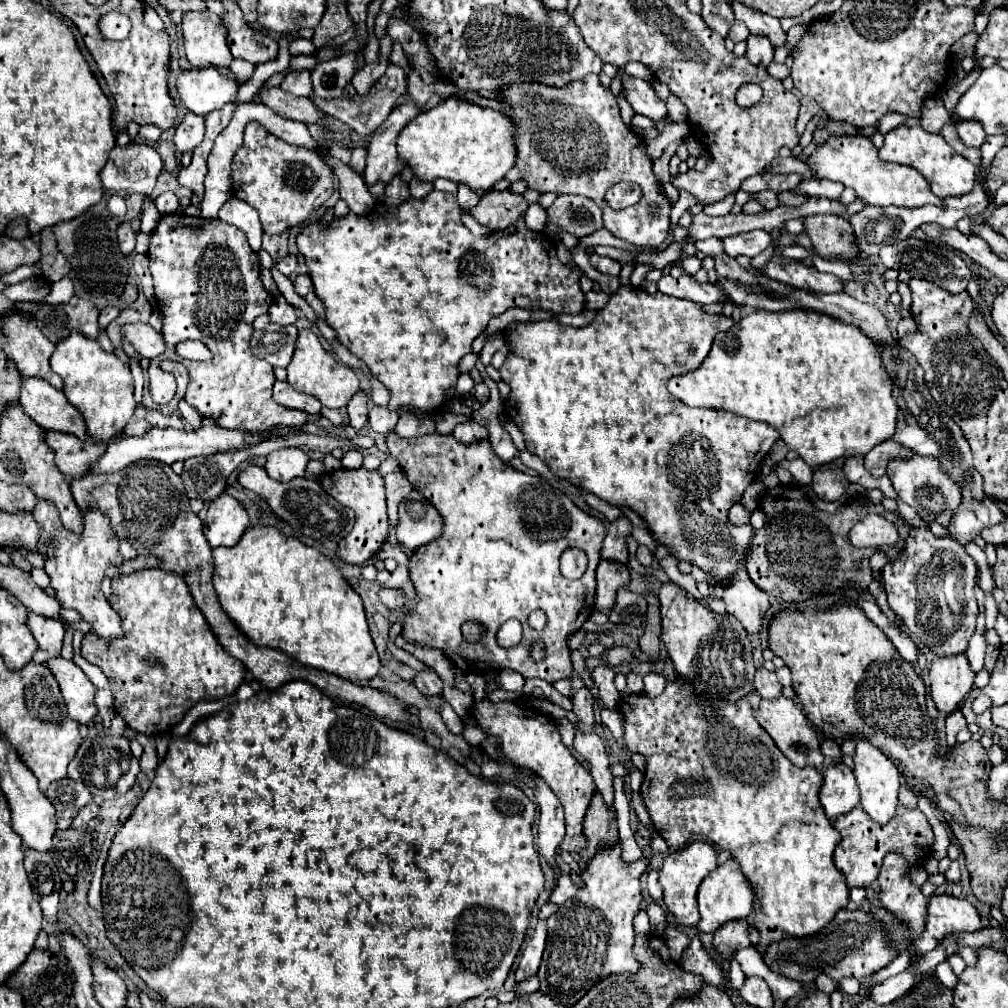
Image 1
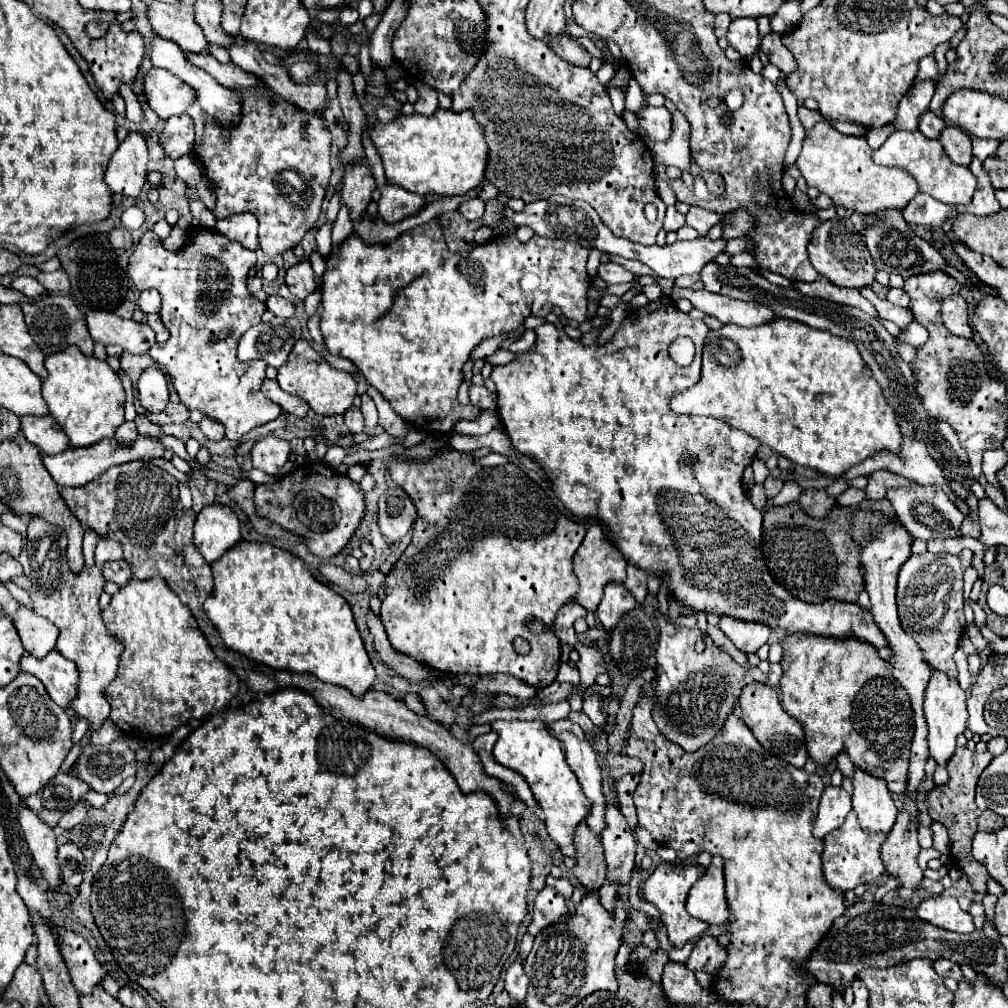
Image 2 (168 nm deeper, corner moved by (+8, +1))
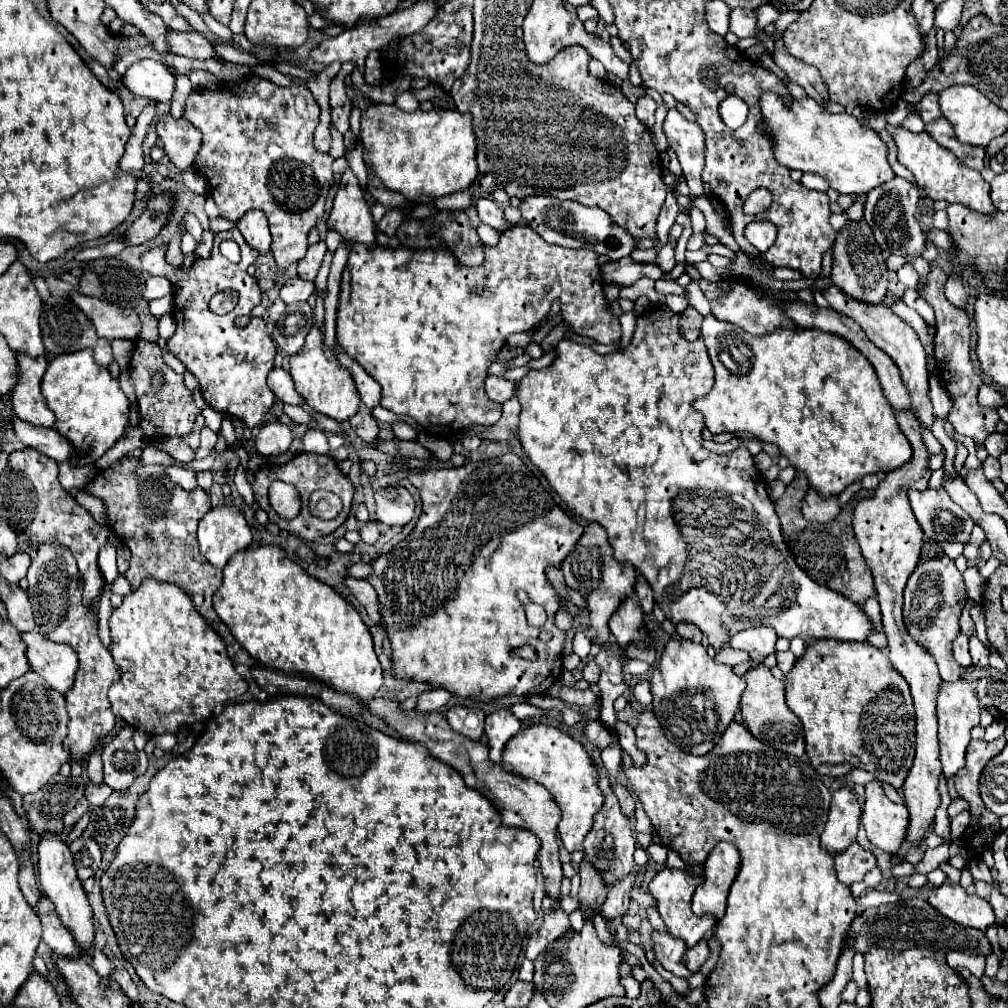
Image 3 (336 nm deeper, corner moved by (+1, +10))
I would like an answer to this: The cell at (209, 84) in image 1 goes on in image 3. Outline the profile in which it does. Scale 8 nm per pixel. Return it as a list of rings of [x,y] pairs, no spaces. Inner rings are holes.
[[[141,60],[131,64],[121,82],[131,94],[155,102],[171,102],[175,90],[175,74],[155,60]]]

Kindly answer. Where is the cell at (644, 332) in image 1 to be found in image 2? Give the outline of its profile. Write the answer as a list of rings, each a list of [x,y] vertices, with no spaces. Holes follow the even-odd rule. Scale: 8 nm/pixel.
[[[660,297],[656,301],[650,301],[644,307],[631,310],[626,319],[620,323],[614,337],[604,345],[584,345],[580,341],[574,341],[562,329],[558,329],[552,323],[544,323],[544,325],[536,327],[534,331],[536,331],[534,347],[530,351],[526,351],[526,353],[518,353],[516,359],[506,363],[506,365],[494,365],[490,379],[496,383],[496,389],[498,389],[496,391],[498,393],[498,415],[502,419],[502,425],[504,425],[512,445],[520,453],[524,453],[526,457],[536,461],[546,471],[546,475],[550,477],[550,481],[554,485],[556,497],[564,503],[564,507],[568,507],[574,515],[600,517],[610,527],[610,539],[618,547],[618,551],[626,557],[626,561],[638,565],[646,573],[654,573],[658,577],[668,575],[666,577],[668,591],[672,595],[676,595],[676,599],[690,605],[692,609],[700,609],[704,613],[712,611],[712,613],[718,613],[718,615],[726,613],[726,615],[732,615],[736,619],[746,619],[746,621],[760,621],[760,623],[766,623],[768,627],[784,627],[788,633],[802,631],[802,633],[814,633],[814,635],[824,635],[824,637],[858,637],[858,639],[864,639],[864,641],[868,641],[868,643],[872,643],[876,647],[888,647],[888,643],[884,643],[884,633],[876,627],[876,621],[872,619],[872,613],[868,609],[860,607],[858,603],[840,603],[838,599],[828,599],[828,601],[824,601],[820,605],[804,603],[800,599],[794,599],[768,573],[768,567],[766,567],[764,557],[762,557],[762,547],[760,547],[762,513],[748,501],[746,489],[742,487],[742,473],[752,463],[752,459],[756,455],[756,449],[760,447],[760,441],[752,439],[746,431],[728,427],[728,423],[724,423],[720,419],[676,415],[670,409],[670,405],[668,405],[670,399],[676,393],[688,389],[690,385],[694,385],[700,379],[702,345],[704,345],[706,333],[710,331],[708,325],[702,319],[692,319],[690,315],[682,313],[670,297]],[[680,335],[690,337],[694,341],[694,345],[696,345],[696,357],[688,367],[676,365],[668,355],[668,345]]]

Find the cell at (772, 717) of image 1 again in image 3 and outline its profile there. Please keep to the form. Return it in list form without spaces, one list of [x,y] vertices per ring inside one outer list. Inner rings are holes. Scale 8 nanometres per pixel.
[[[759,664],[745,672],[745,692],[741,696],[741,716],[747,730],[761,742],[769,742],[775,750],[803,756],[805,754],[805,740],[803,740],[803,726],[801,720],[789,710],[785,704],[785,684],[777,680],[765,664]]]

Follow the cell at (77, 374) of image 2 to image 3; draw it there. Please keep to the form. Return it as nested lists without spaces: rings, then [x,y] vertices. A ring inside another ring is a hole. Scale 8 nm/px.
[[[91,350],[53,358],[41,382],[41,394],[49,410],[55,414],[53,428],[77,450],[77,456],[71,458],[73,466],[93,464],[123,436],[129,420],[129,400],[121,392],[119,380],[111,378],[105,366],[97,366]]]

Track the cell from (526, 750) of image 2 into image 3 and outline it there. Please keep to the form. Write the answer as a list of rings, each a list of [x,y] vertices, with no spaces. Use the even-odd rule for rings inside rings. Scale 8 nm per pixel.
[[[531,724],[507,742],[503,750],[503,764],[513,774],[527,780],[535,780],[537,784],[543,784],[543,788],[549,790],[549,794],[561,810],[559,836],[563,840],[563,846],[569,852],[583,850],[583,840],[587,832],[593,828],[593,816],[603,806],[603,794],[597,786],[599,772],[585,746],[569,734],[561,732],[559,728]]]

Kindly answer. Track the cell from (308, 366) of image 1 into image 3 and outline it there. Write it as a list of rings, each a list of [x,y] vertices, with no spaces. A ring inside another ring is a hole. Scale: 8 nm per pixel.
[[[315,326],[305,340],[303,350],[299,354],[291,356],[291,376],[295,382],[295,390],[303,396],[305,404],[311,406],[315,412],[325,414],[337,422],[349,420],[357,410],[359,410],[359,392],[353,384],[351,374],[339,366],[339,362],[329,354],[325,342],[323,342],[323,332],[319,326]]]

